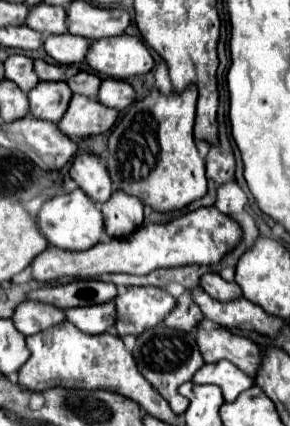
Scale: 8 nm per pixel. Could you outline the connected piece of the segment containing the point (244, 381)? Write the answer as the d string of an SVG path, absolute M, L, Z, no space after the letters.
M214 362L214 364L204 364L192 378L192 382L198 384L216 384L222 388L224 400L226 402L234 402L238 398L240 392L248 390L250 386L254 386L254 380L244 374L242 370L238 370L232 362Z

